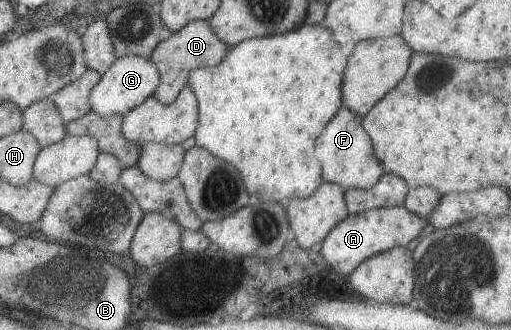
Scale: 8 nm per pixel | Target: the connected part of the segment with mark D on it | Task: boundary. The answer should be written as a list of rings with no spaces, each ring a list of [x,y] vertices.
[[[191,21],[182,31],[173,32],[170,39],[164,40],[156,47],[150,59],[156,63],[162,81],[154,97],[164,105],[174,103],[182,90],[188,85],[192,70],[220,65],[229,54],[230,47],[212,29],[211,21]]]

